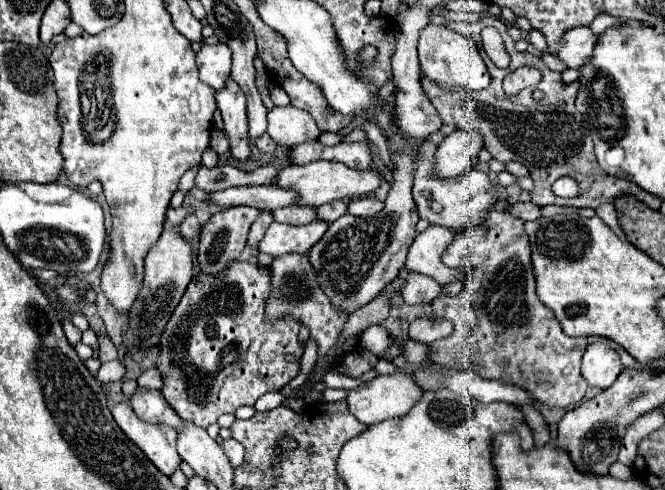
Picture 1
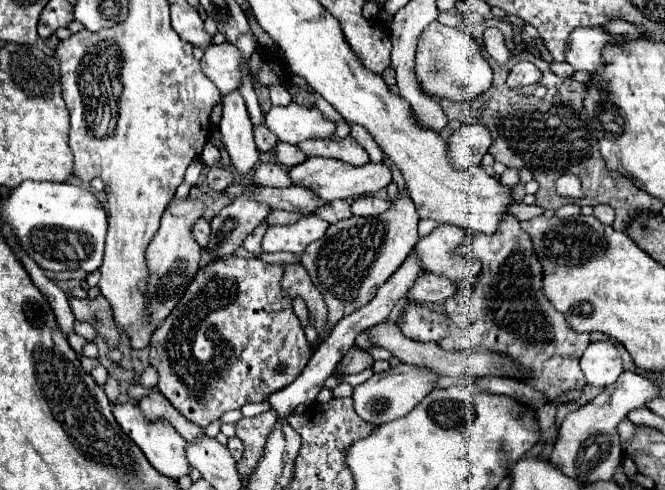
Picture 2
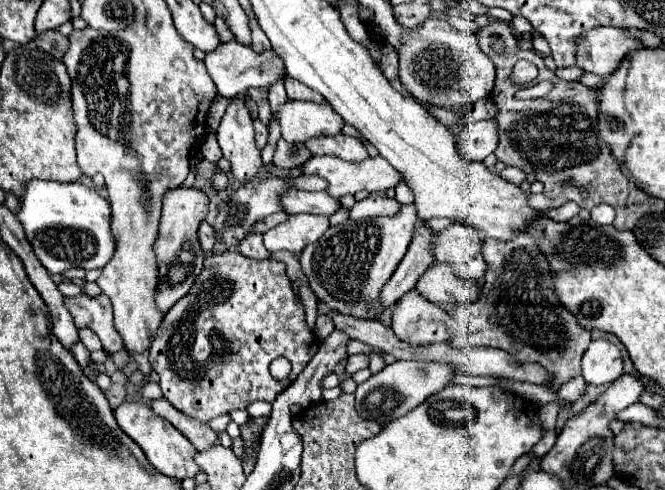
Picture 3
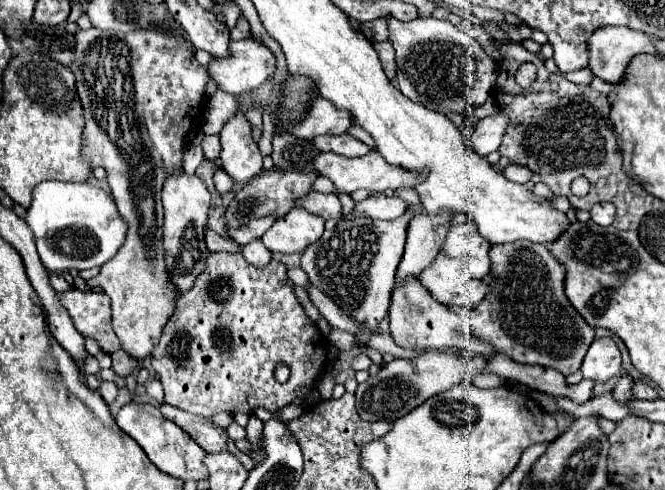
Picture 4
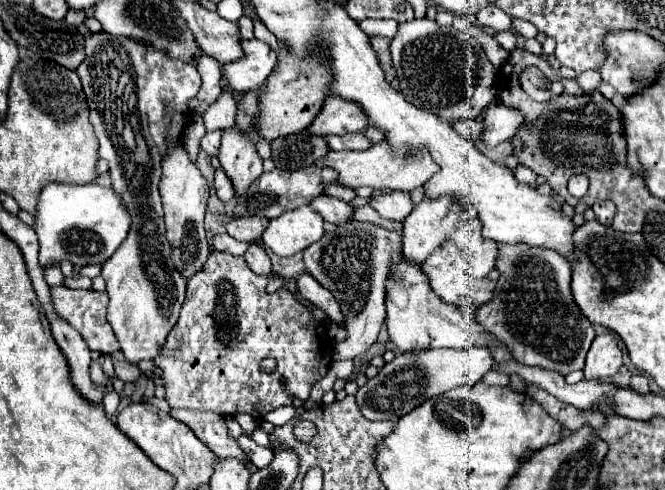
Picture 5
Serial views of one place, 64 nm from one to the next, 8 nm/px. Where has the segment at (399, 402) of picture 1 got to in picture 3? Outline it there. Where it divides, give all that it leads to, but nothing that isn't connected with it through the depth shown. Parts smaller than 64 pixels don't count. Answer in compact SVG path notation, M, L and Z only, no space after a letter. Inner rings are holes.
M396 360L394 364L388 364L382 372L372 374L364 384L358 384L354 396L356 396L356 412L364 420L376 420L378 424L386 426L392 420L408 414L418 404L422 404L428 396L440 392L450 384L454 378L454 370L446 362L434 362L434 360Z

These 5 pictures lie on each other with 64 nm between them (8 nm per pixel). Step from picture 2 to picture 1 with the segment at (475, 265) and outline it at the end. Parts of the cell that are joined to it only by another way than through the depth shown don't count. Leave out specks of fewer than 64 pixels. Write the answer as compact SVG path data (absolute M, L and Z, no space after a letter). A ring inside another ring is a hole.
M430 226L428 230L420 232L408 250L406 268L410 272L432 276L440 284L460 280L466 272L458 268L448 268L442 262L442 252L452 244L454 238L456 232L444 226Z

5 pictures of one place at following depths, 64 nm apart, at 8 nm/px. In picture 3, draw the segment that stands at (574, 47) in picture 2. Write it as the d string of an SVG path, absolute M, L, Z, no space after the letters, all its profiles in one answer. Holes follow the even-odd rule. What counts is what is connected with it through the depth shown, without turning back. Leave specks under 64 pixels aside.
M612 26L592 28L578 40L576 64L584 72L610 76L618 70L624 56L638 48L644 48L644 44L630 32Z

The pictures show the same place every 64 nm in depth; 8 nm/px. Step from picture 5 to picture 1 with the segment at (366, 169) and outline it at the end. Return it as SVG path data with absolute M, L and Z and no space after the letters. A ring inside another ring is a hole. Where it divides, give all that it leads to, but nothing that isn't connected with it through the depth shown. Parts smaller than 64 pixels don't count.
M314 160L302 166L286 166L280 170L276 186L294 190L298 194L298 204L300 206L312 206L318 208L322 204L328 204L332 200L342 200L342 198L358 198L374 192L382 184L382 174L376 170L356 170L348 168L346 164L332 162L332 160Z

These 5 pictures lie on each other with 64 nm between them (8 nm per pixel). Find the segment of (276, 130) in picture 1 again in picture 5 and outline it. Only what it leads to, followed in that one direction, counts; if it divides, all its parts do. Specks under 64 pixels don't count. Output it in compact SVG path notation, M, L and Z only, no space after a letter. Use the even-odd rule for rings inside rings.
M330 96L324 102L322 112L316 116L316 120L308 130L318 136L328 136L328 134L362 132L368 126L370 120L366 112L354 100L342 100L340 96Z

